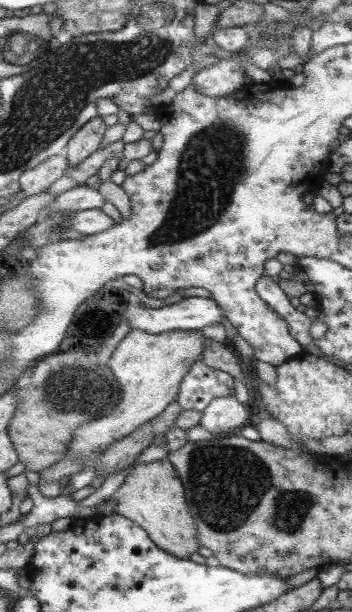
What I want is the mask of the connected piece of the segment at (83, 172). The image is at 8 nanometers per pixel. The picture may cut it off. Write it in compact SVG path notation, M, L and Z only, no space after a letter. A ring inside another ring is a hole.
M117 141L97 150L91 157L81 162L81 165L69 168L67 176L74 179L79 185L93 183L105 161L109 161L112 157L124 155L125 144Z

